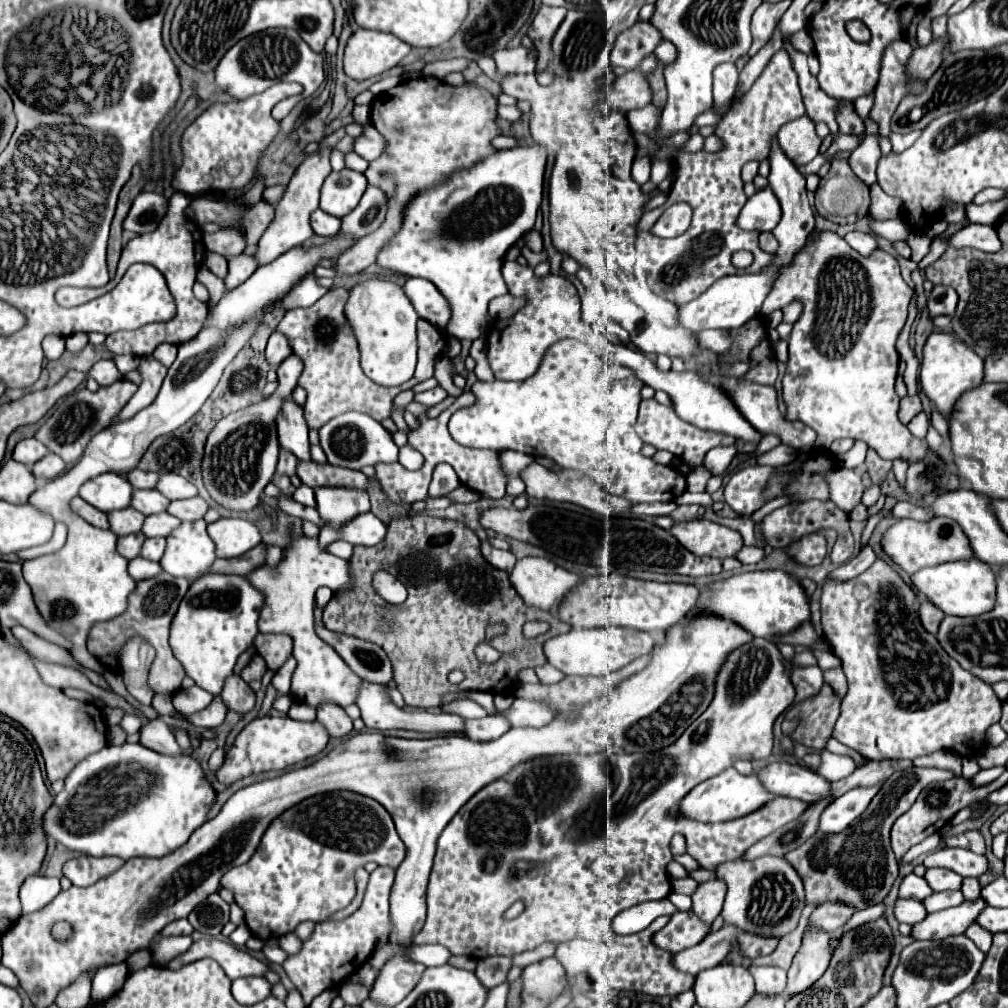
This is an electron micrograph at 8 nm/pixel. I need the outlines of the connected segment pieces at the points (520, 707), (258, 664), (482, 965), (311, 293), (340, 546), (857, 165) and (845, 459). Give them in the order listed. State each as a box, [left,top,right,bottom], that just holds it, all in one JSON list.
[[495,698,553,728],[241,656,267,682],[475,956,513,988],[275,272,327,310],[327,540,353,560],[849,134,881,184],[836,440,868,468]]

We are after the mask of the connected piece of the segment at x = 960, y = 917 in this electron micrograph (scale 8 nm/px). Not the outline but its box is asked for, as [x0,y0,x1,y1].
[911,900,987,940]

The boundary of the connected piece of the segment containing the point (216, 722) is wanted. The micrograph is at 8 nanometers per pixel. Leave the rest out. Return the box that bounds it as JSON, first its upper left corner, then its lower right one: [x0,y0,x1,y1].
[189,696,227,728]

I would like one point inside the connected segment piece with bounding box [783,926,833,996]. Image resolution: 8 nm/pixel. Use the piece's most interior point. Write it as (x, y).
(810, 962)

